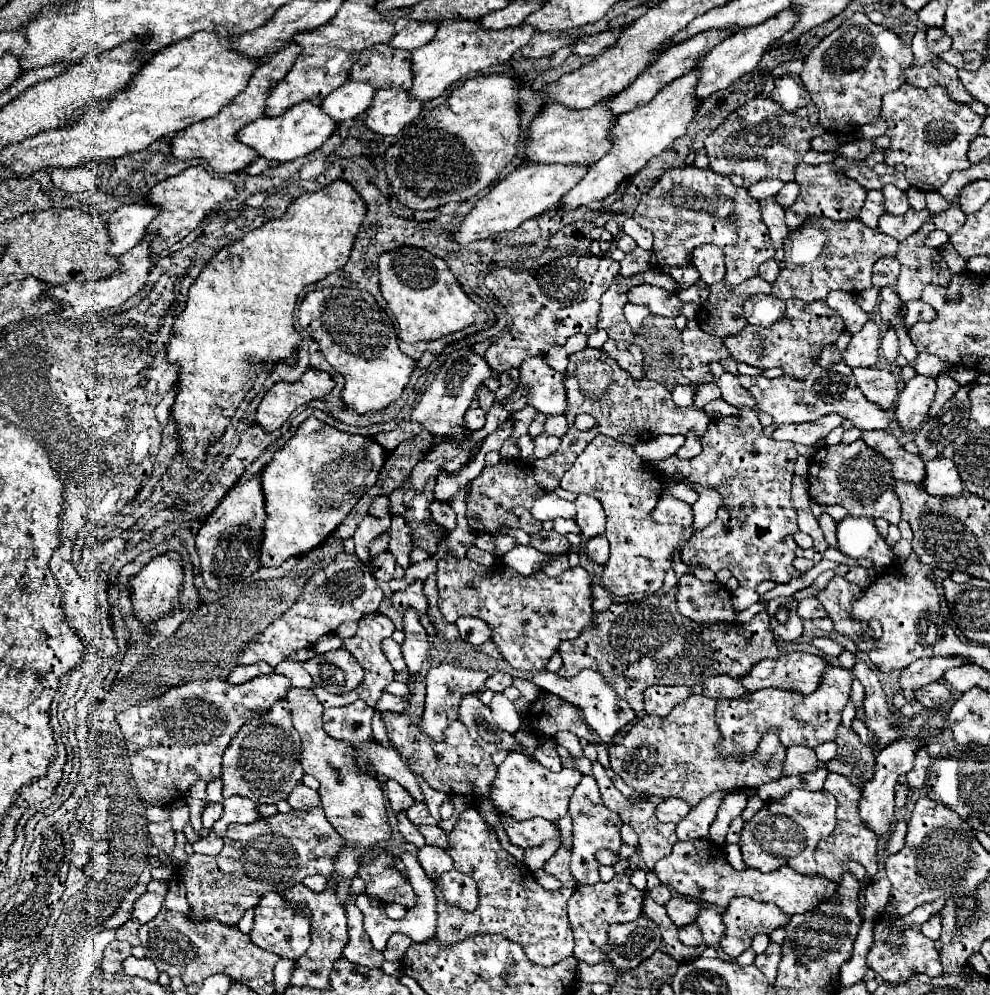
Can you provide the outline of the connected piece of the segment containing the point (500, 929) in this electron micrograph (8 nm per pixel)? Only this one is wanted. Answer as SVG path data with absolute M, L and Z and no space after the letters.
M475 807L461 813L455 829L449 833L449 843L451 847L447 853L453 859L453 869L469 875L477 883L479 907L475 911L461 911L447 905L441 887L435 887L437 937L443 943L455 943L475 933L499 933L505 939L519 943L527 957L539 965L555 965L573 955L573 929L567 917L567 899L573 895L571 889L543 889L529 867L501 847L495 831L483 821Z

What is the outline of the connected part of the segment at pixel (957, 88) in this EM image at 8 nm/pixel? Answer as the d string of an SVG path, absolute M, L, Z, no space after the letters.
M917 31L913 41L911 41L911 51L913 51L913 63L905 71L907 83L913 87L927 89L931 85L941 85L949 91L949 97L959 103L971 103L973 97L961 87L961 81L957 79L957 69L947 65L943 59L933 55L927 49L925 41L925 31Z

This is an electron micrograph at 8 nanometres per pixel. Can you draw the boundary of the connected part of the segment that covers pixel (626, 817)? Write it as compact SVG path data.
M593 761L593 771L591 771L591 775L595 777L595 781L597 781L597 785L599 785L599 791L601 791L601 797L603 797L605 807L611 809L611 811L615 811L615 813L621 817L623 823L627 823L627 825L631 825L631 827L635 829L635 833L637 833L637 837L639 837L639 841L637 841L637 843L639 843L639 855L641 855L641 859L645 861L647 869L653 871L653 865L655 865L659 859L667 857L669 851L671 851L671 847L677 843L675 823L661 823L661 821L657 821L657 817L655 817L655 805L653 805L651 801L631 803L627 797L623 797L623 795L613 787L609 775L605 773L605 769L603 769L597 761Z

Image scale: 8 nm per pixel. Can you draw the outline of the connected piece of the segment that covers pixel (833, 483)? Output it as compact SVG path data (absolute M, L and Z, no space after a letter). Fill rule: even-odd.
M855 441L849 445L831 445L821 447L813 453L809 463L809 495L819 505L843 505L849 515L863 517L883 517L891 525L901 521L901 507L897 503L897 495L893 495L893 475L889 471L889 463L881 459L871 447Z

